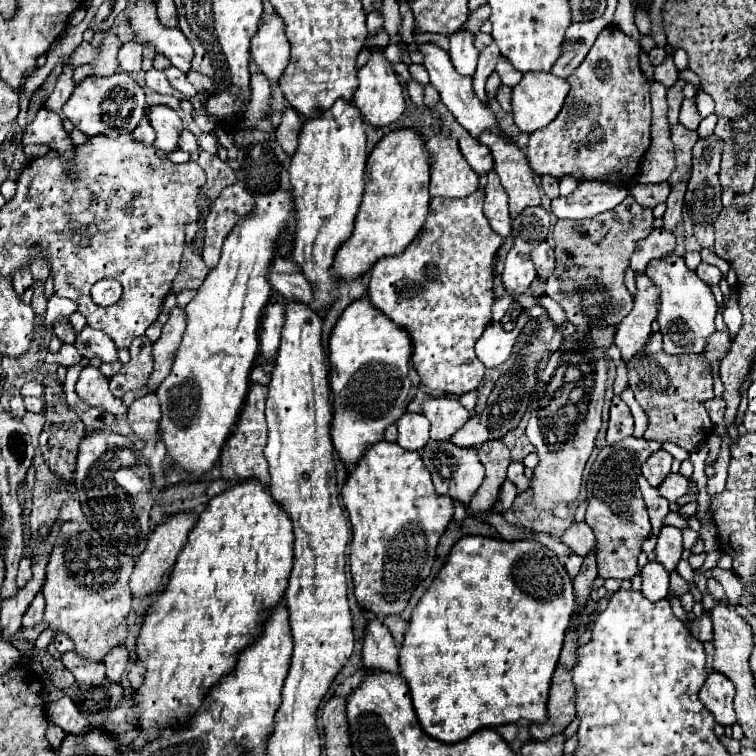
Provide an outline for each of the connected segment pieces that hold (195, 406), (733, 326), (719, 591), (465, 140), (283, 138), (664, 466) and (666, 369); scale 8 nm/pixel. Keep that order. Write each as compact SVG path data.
M278 189L270 195L254 195L256 207L254 211L242 219L234 231L228 235L222 247L220 263L208 273L206 281L198 289L198 295L186 305L188 325L184 331L184 339L174 359L174 367L170 375L162 381L156 395L162 403L162 419L160 419L160 439L166 443L168 455L176 461L176 465L190 473L190 477L200 477L208 473L220 457L220 449L224 439L228 439L238 411L242 407L244 395L250 385L250 371L254 367L254 359L258 355L258 329L262 311L272 295L272 287L266 279L266 273L272 263L272 253L280 231L286 227L286 219L294 211L292 197Z
M732 295L728 299L728 303L726 303L726 309L724 309L722 317L724 317L730 333L736 335L738 329L740 329L740 325L742 325L742 313L740 313L740 307L738 307L738 303L736 303L736 299Z
M708 579L708 593L714 597L714 601L716 603L728 603L728 599L726 599L726 595L724 595L724 589L722 589L722 585L716 581L716 579Z
M464 135L458 139L460 143L460 151L466 157L466 161L470 163L470 167L478 173L484 175L494 167L494 157L490 153L490 149L486 145L482 145L478 139L474 139L472 135Z
M288 107L282 113L282 121L276 129L276 139L278 139L278 143L280 143L286 157L292 157L296 153L302 121L304 121L302 115L296 115L296 111L292 111L292 107Z
M656 451L652 453L646 463L642 465L642 475L652 487L660 487L660 483L668 477L670 465L672 465L672 455L668 451Z
M648 343L640 355L634 355L628 363L628 383L636 401L646 409L650 425L644 439L670 441L678 447L692 451L698 443L712 435L712 421L704 403L714 397L712 373L702 355L664 355L660 345Z

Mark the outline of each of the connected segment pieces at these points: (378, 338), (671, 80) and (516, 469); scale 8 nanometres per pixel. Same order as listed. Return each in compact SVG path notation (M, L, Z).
M368 299L350 303L330 335L330 387L334 393L332 443L340 459L352 467L364 451L384 439L388 425L396 423L416 395L420 377L412 367L408 331L396 325Z
M670 55L666 57L666 61L664 61L662 65L658 65L658 67L656 67L654 79L656 79L658 83L662 83L666 89L670 89L670 87L678 81L678 69L674 67L674 61L672 61L672 57L670 57Z
M518 461L510 463L510 467L508 467L508 479L516 485L518 493L522 493L522 491L526 491L530 487L530 481L524 475L524 465L518 463Z

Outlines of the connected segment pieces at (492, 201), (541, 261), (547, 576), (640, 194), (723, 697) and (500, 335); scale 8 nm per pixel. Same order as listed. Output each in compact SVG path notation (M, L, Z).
M496 171L488 173L488 185L486 185L484 193L486 193L484 215L490 221L490 227L498 235L508 237L510 235L512 219L510 219L510 213L508 213L508 197L506 197L506 191L504 191Z
M540 243L536 249L532 249L532 261L536 267L538 277L548 279L548 275L552 275L552 267L554 267L554 249L550 243Z
M468 535L462 537L450 551L444 567L440 569L438 577L432 581L430 589L422 595L420 603L416 605L416 609L412 611L412 619L410 619L410 627L406 631L406 637L402 641L402 649L400 649L400 675L402 679L408 683L410 687L410 697L414 703L414 711L416 717L424 729L426 735L430 735L436 741L442 743L458 743L460 739L470 737L472 733L488 727L498 727L498 725L506 725L506 723L518 723L520 719L526 719L530 723L544 723L548 721L548 689L550 689L550 681L552 681L552 673L556 669L556 661L560 657L562 651L562 643L564 643L564 635L566 629L570 625L570 619L574 615L574 589L572 589L572 579L568 577L566 569L562 567L562 563L558 561L556 553L550 551L548 547L544 547L538 541L504 541L504 539L490 539L490 537L478 537L478 535Z
M662 181L662 183L646 183L646 185L636 185L632 189L632 197L644 205L644 207L656 207L658 203L666 203L670 195L670 183Z
M714 671L702 691L700 691L700 701L704 703L704 707L714 715L716 723L724 725L724 727L732 727L736 723L736 713L734 713L734 687L730 683L728 677L724 677L722 673Z
M541 306L525 309L519 315L515 328L512 331L504 331L502 323L498 323L498 321L488 323L486 329L484 329L484 333L482 333L482 337L476 343L476 355L478 355L478 359L486 367L498 367L498 365L502 365L510 357L514 341L516 341L529 318L538 318L545 313L546 310Z

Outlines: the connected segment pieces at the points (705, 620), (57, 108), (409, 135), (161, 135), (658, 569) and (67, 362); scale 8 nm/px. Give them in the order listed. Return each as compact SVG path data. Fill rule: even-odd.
M702 615L700 619L692 621L692 629L694 629L694 637L700 641L712 641L712 623L710 623L710 615Z
M64 67L64 73L60 75L60 79L58 79L58 83L56 83L54 93L52 93L50 99L46 101L46 109L54 111L54 113L60 113L60 111L62 111L62 105L68 101L68 97L70 97L72 91L74 91L72 73L74 73L72 67Z
M416 129L388 131L368 157L364 173L364 199L356 215L352 237L342 243L332 265L332 273L342 279L356 279L364 275L376 259L384 255L398 255L422 229L428 215L428 183L430 183L432 155L426 149L424 137Z
M150 105L148 107L148 121L156 131L154 147L160 151L176 151L178 149L178 135L184 127L178 113L166 105Z
M656 561L646 563L646 567L642 569L642 587L640 587L640 591L646 599L656 603L660 599L666 599L668 581L670 581L668 571L660 563L656 563Z
M64 343L58 353L48 353L48 357L46 357L48 363L58 363L58 365L64 365L64 367L76 365L80 359L82 359L82 357L80 357L80 353L76 351L76 347L74 347L74 345L68 345L68 343Z

